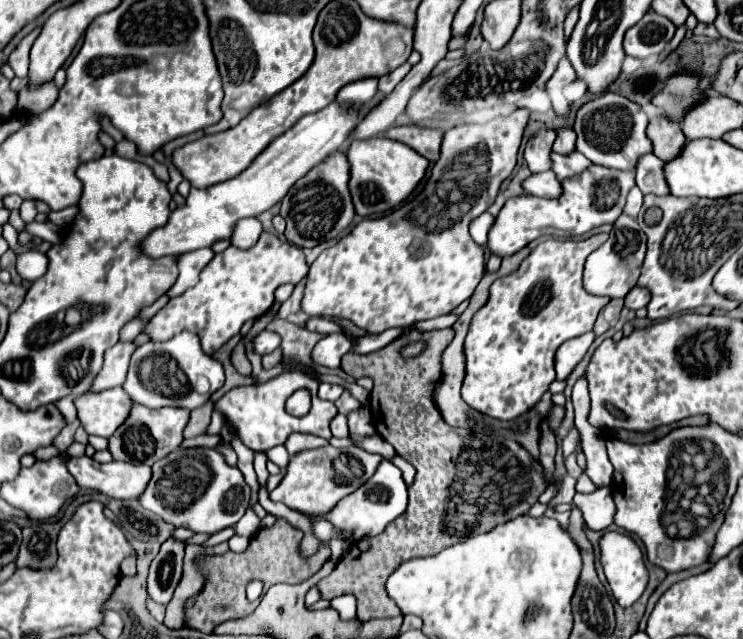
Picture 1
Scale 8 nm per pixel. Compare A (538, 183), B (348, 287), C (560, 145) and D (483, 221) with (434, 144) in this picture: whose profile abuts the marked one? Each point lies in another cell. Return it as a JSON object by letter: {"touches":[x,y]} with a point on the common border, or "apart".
{"A":"apart","B":{"touches":[440,145]},"C":"apart","D":"apart"}

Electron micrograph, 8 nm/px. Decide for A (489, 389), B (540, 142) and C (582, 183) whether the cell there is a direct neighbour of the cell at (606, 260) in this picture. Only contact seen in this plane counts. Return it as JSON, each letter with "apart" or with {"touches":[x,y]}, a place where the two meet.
{"A":{"touches":[583,269]},"B":"apart","C":{"touches":[617,217]}}

